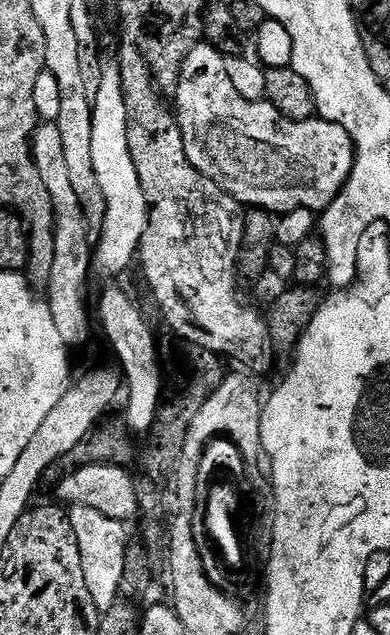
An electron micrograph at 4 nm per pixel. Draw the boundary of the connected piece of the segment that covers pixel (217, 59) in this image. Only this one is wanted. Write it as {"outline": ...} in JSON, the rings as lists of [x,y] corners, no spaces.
{"outline":[[[200,44],[189,52],[181,68],[181,80],[173,99],[175,119],[179,121],[185,140],[185,156],[209,180],[213,180],[227,194],[232,194],[244,207],[270,212],[293,209],[326,210],[331,201],[343,191],[343,185],[355,169],[355,145],[349,132],[332,122],[316,116],[304,122],[294,122],[266,100],[245,100],[226,71],[226,57],[210,44]]]}

